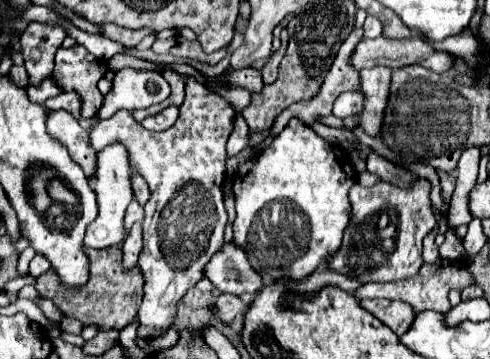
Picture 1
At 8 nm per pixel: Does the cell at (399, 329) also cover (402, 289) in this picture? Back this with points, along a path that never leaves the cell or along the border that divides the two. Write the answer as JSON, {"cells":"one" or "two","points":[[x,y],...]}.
{"cells":"two","points":[[360,301],[367,298],[398,300],[410,304],[410,307],[413,307],[413,310],[416,313]]}

